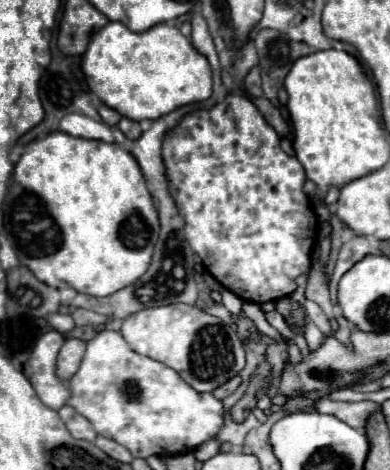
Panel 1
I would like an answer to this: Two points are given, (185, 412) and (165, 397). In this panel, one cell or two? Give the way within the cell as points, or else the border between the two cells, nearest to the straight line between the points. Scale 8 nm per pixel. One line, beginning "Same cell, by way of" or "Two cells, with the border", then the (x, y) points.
Same cell, by way of (178, 403)

